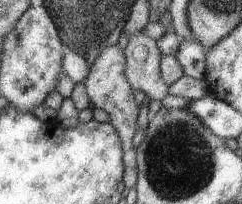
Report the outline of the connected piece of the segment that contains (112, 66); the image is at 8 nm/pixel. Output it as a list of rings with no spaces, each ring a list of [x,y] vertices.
[[[119,45],[108,47],[103,51],[96,62],[90,67],[88,76],[84,79],[85,89],[89,96],[93,108],[101,108],[110,117],[111,125],[116,129],[117,135],[121,138],[123,148],[124,163],[124,185],[131,188],[137,183],[138,163],[136,147],[134,145],[134,135],[138,130],[137,115],[139,115],[140,105],[137,104],[134,93],[126,73],[126,57]]]

